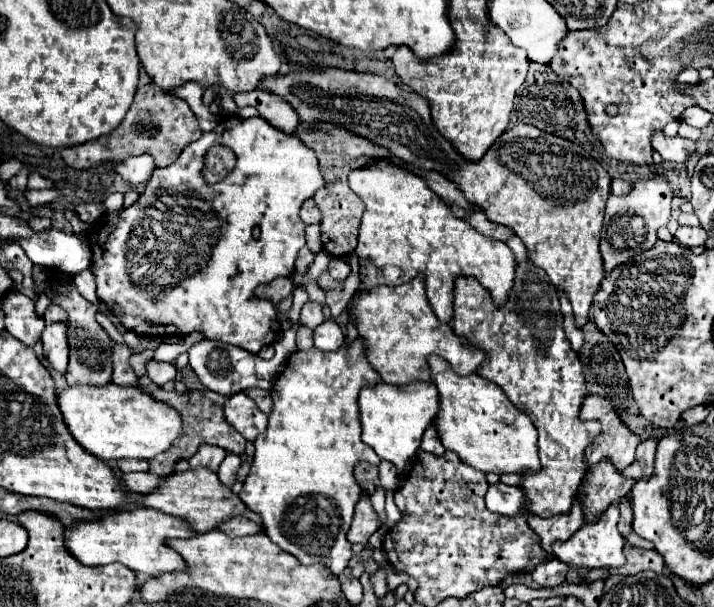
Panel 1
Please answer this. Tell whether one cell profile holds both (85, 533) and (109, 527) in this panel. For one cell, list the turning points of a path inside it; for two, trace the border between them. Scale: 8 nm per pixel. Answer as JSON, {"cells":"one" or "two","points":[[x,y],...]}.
{"cells":"one","points":[[103,536],[114,534]]}

